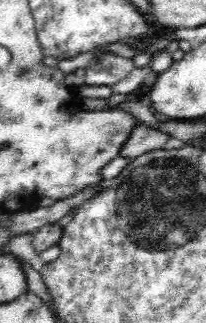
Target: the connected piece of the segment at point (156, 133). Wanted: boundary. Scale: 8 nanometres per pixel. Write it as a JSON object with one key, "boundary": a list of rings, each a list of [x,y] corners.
{"boundary":[[[138,124],[132,127],[130,135],[126,137],[126,141],[122,143],[118,156],[124,158],[135,159],[144,152],[162,148],[162,145],[170,139],[159,129],[148,128],[146,124]]]}

